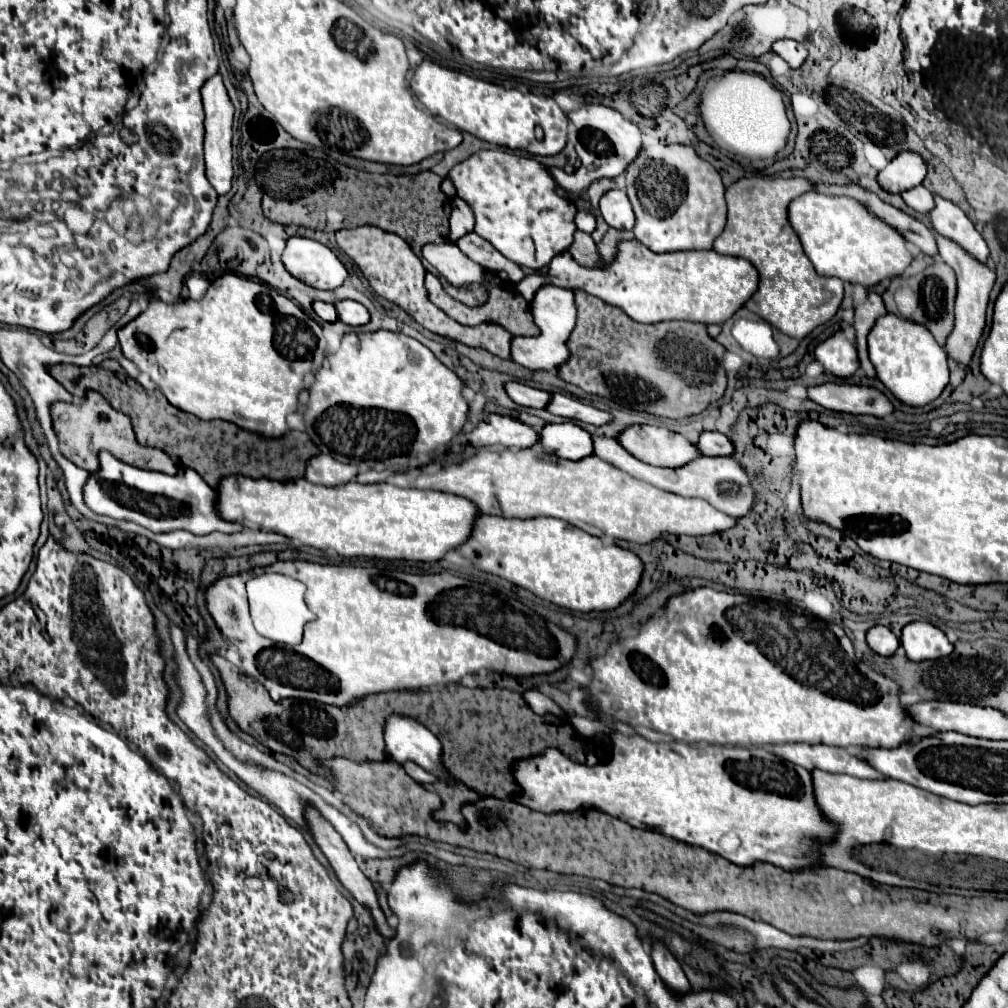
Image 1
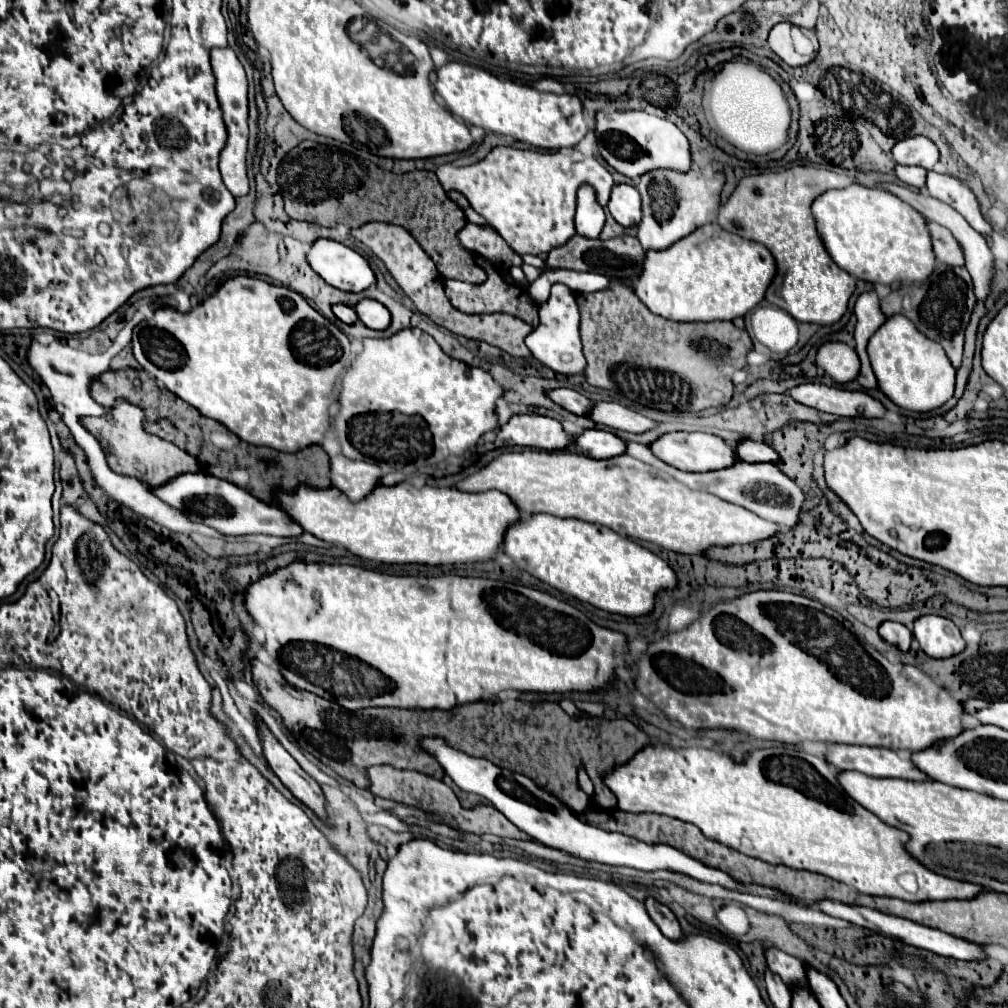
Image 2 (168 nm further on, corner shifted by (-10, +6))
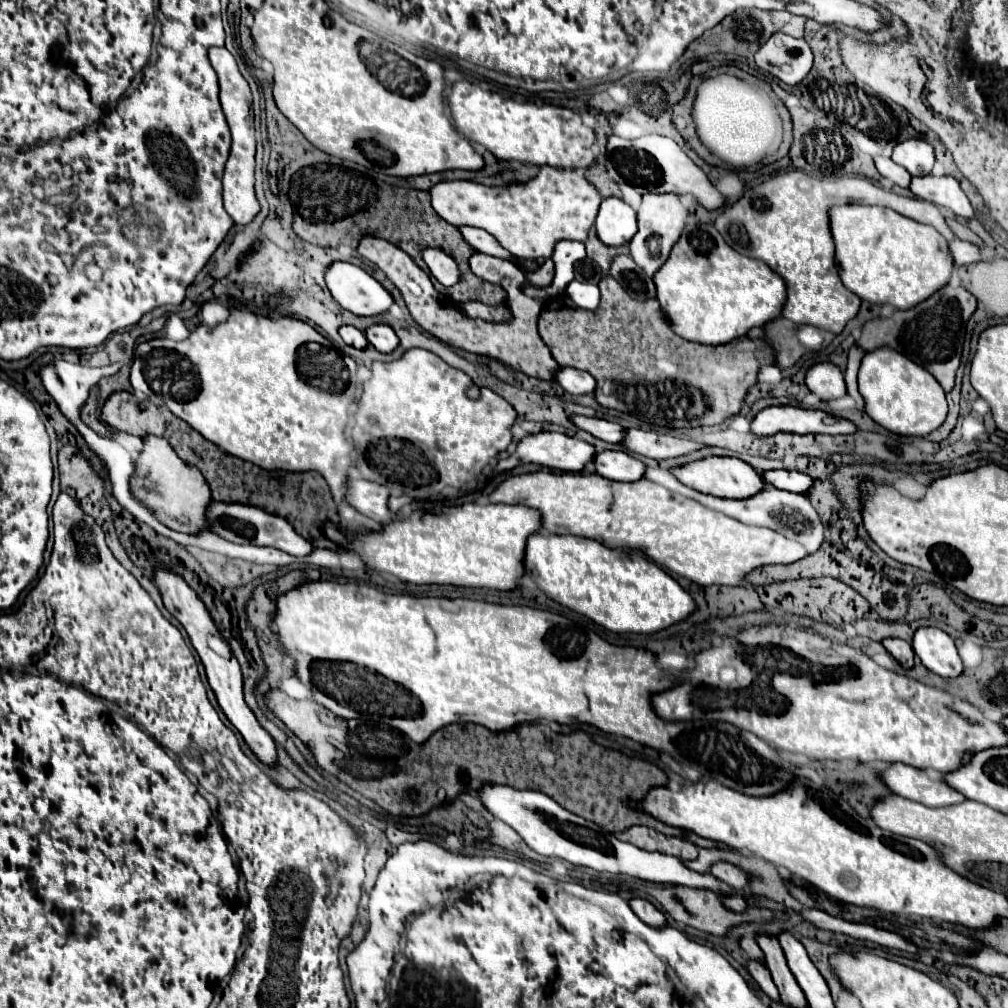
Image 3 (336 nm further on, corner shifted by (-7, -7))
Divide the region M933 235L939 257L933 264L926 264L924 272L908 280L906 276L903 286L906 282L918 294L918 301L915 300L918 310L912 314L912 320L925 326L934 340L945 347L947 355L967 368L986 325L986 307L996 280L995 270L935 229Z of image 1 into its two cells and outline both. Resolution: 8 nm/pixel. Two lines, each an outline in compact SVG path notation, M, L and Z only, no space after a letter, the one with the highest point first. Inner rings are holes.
M935 229L933 235L939 251L938 258L946 262L950 268L953 268L953 273L957 278L955 323L952 333L948 336L945 351L954 361L961 362L967 368L986 325L986 307L989 304L992 286L994 286L996 280L995 270L989 268L985 262L975 258L975 255L970 254L964 247L959 246L959 243L953 242L951 238L943 236Z
M937 258L933 264L926 264L926 270L912 276L912 278L904 278L903 286L910 286L916 294L918 294L918 301L915 304L918 310L912 314L912 320L917 325L925 326L928 329L934 340L945 347L948 336L952 333L955 323L955 299L957 296L957 278L953 273L953 268L950 268L946 262Z

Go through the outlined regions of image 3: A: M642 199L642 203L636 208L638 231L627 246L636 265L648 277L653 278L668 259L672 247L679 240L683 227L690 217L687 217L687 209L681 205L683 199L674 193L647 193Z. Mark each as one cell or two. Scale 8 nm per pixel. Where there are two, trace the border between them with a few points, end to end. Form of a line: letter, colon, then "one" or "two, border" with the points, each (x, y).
A: one

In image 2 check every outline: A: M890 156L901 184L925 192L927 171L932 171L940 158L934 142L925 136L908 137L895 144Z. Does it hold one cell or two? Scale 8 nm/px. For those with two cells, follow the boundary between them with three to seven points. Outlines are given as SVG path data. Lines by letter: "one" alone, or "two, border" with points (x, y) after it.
A: two, border (895, 165), (919, 165), (926, 171)

